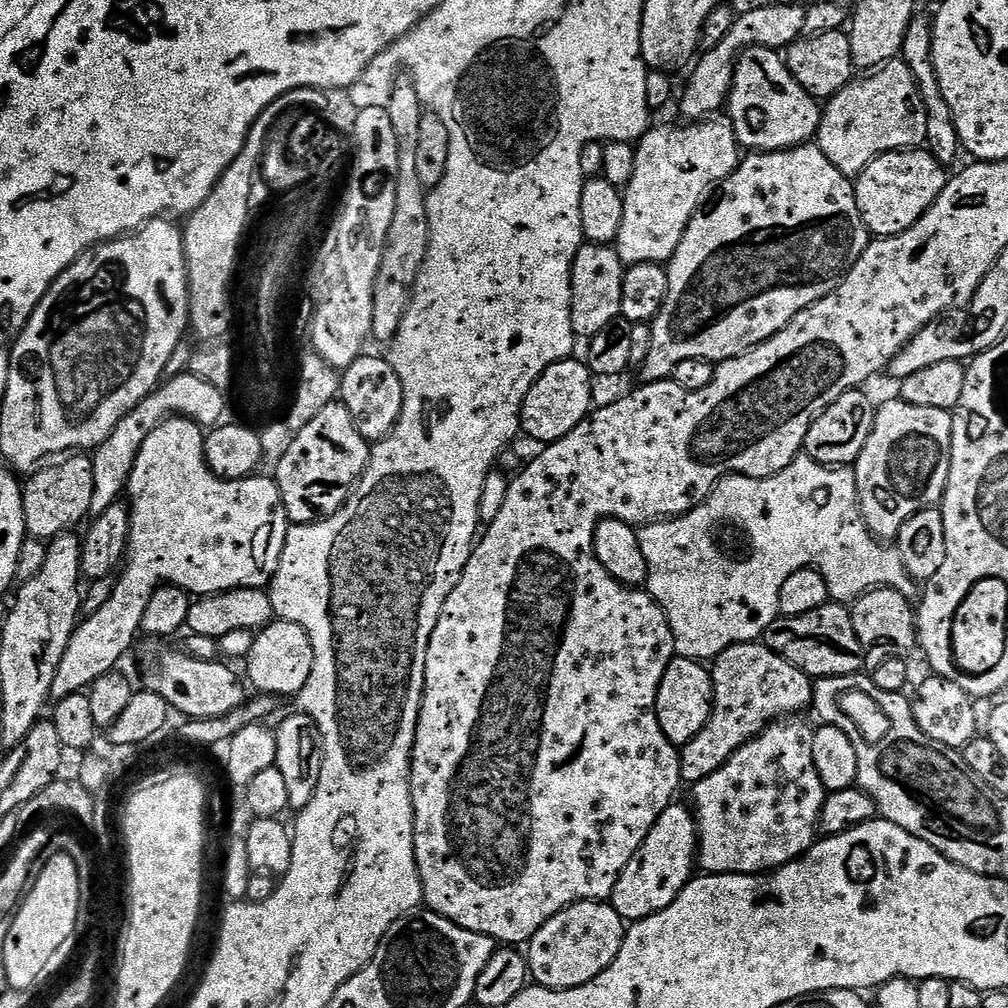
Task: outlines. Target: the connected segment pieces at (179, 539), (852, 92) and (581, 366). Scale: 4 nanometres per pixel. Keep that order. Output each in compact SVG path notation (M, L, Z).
M173 418L161 422L148 435L146 442L142 442L142 450L134 462L126 489L132 509L132 533L128 539L126 563L115 581L110 600L96 614L77 623L70 646L66 654L62 654L58 674L54 676L53 701L59 702L70 698L70 694L91 689L95 680L119 665L116 663L131 650L138 637L150 598L165 582L193 597L203 598L235 588L267 589L276 577L290 527L278 486L261 474L248 476L244 481L224 480L214 475L204 453L205 435L205 429L196 421Z
M903 59L889 60L871 74L853 79L838 94L827 97L820 114L820 131L816 133L815 143L820 145L822 154L842 170L849 178L860 175L874 158L887 152L900 152L904 148L918 148L926 141L926 106L922 106L922 94L914 82L914 74L906 67Z
M569 358L560 360L550 366L534 382L530 394L526 394L524 405L520 411L520 426L523 435L532 440L541 440L541 445L553 444L556 440L566 438L574 426L588 419L593 411L592 383L594 377L583 359Z

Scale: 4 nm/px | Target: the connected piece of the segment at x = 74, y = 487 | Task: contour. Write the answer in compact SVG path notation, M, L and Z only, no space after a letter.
M84 454L71 455L64 464L37 469L23 485L25 531L35 539L51 540L71 531L92 512L94 472L91 459Z

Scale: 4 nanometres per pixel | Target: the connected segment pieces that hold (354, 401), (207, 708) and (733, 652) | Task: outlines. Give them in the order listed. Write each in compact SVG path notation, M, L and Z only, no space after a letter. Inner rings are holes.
M360 355L348 368L343 369L338 400L346 406L346 410L350 410L350 418L354 418L358 434L362 434L369 445L375 446L385 440L400 421L404 387L402 378L394 374L394 366L390 366L387 358L368 355Z
M148 648L144 652L144 684L149 692L158 694L168 704L169 709L181 712L182 717L193 720L218 719L219 716L230 714L246 700L245 685L236 681L236 676L227 668L227 663L220 664L216 660L200 660L187 650L180 652L176 648Z
M762 642L750 644L735 644L726 649L721 656L716 657L711 665L712 687L712 713L706 726L689 744L679 749L680 778L685 785L691 786L702 782L702 778L710 778L714 770L726 763L742 747L747 740L753 740L759 732L765 732L769 724L775 724L781 718L792 718L797 714L813 707L814 680L806 675L798 666L786 662L774 650L770 650Z

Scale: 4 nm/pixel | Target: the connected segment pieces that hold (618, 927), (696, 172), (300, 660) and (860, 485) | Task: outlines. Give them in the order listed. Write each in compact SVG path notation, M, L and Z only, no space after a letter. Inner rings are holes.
M582 900L578 904L571 904L564 908L538 930L526 945L528 957L528 970L531 979L542 988L577 988L602 974L611 964L616 961L616 955L624 941L626 921L612 908L611 903L598 900Z
M701 118L689 123L688 128L656 128L649 127L647 134L635 145L634 178L627 188L623 189L624 213L622 214L622 230L614 241L616 253L624 265L651 264L667 265L674 250L678 250L678 242L682 242L682 234L686 234L686 226L690 226L690 218L704 207L713 195L714 189L740 164L742 149L736 141L736 131L732 121L727 118Z
M273 619L256 633L254 646L246 657L247 664L247 683L252 683L257 693L268 693L277 698L299 697L306 682L310 682L310 670L314 670L314 646L310 634L292 620Z
M899 398L888 400L876 409L874 430L862 446L862 454L856 460L856 493L860 495L860 512L872 535L884 542L895 541L902 526L914 514L937 507L944 499L944 491L950 482L950 454L953 442L952 412L912 406Z

